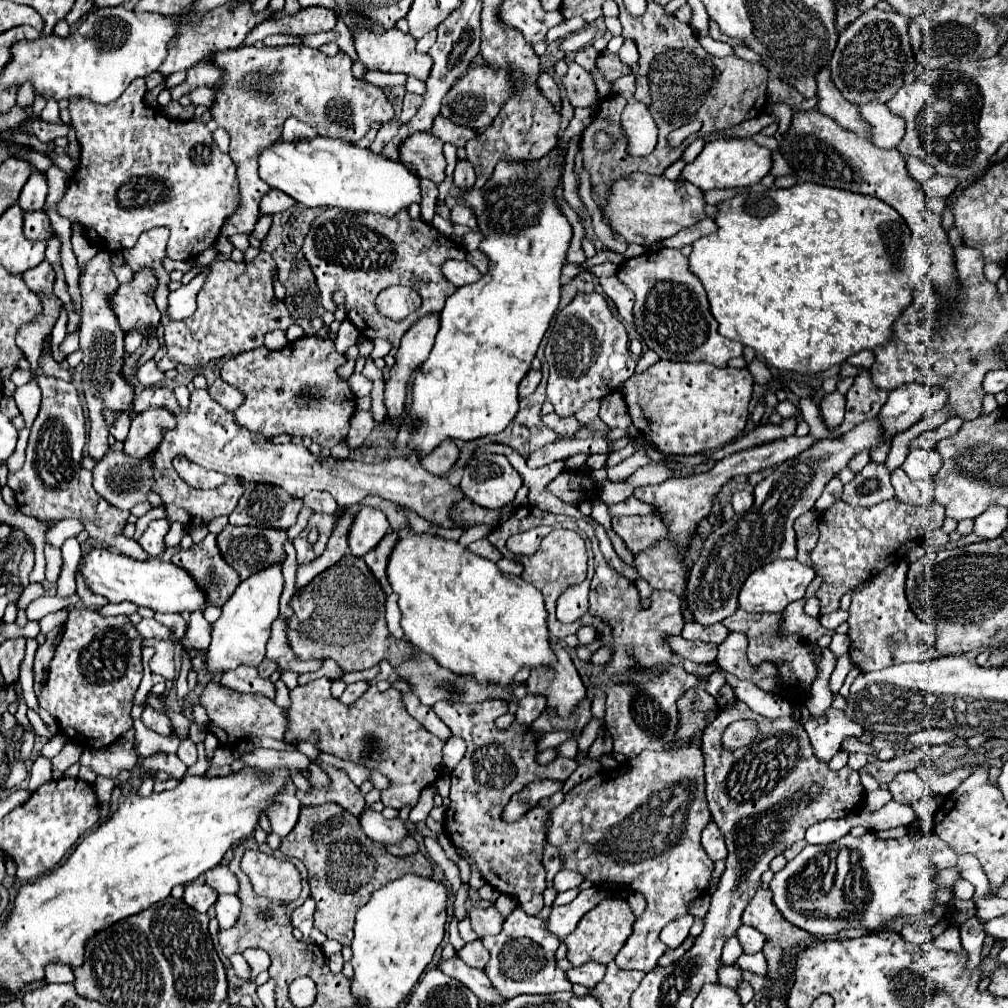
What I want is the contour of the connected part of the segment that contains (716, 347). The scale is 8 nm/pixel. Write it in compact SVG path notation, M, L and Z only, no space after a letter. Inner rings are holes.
M660 249L628 259L618 267L616 277L634 291L634 329L644 345L666 361L706 361L726 367L728 359L742 355L742 343L718 333L710 313L706 291L688 269L688 259L678 249Z

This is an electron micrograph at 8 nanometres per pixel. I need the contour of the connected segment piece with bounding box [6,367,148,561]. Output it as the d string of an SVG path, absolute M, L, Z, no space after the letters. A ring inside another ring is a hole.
M16 369L10 377L16 387L36 381L42 389L42 407L30 429L30 439L26 447L26 461L22 469L8 473L8 487L14 491L18 507L22 513L32 515L36 519L60 521L60 519L80 519L89 536L106 546L114 546L120 553L144 561L148 559L146 551L134 541L122 535L122 529L128 519L128 511L114 509L108 501L102 501L92 487L92 473L82 469L82 449L86 443L84 429L84 411L78 399L78 393L72 383L66 383L56 377L48 377L42 369Z

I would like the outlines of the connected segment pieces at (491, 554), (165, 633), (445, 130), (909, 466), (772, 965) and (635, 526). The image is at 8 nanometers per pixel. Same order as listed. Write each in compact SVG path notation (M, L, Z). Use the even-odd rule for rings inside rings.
M480 539L480 541L474 541L470 547L468 547L472 553L476 553L476 555L480 555L480 557L486 557L486 559L490 559L490 561L498 561L502 555L500 555L500 551L488 541L488 539Z
M142 619L138 625L136 625L138 633L146 639L168 639L170 641L170 633L172 629L168 627L162 627L156 619Z
M436 117L434 127L432 127L430 133L436 135L438 139L442 139L444 143L452 143L452 145L456 145L458 149L464 147L470 139L478 137L478 131L476 131L476 129L454 125L454 123L450 123L446 117Z
M914 449L908 453L906 461L902 463L902 469L910 479L932 481L932 477L938 473L940 465L942 465L942 457L936 451Z
M758 889L742 915L742 923L766 935L764 955L768 961L768 973L772 977L772 983L778 983L780 979L784 955L796 949L794 945L810 943L810 933L804 933L780 915L776 905L772 903L772 893L768 889Z
M654 511L644 517L612 517L612 527L632 555L658 545L666 537L666 525L662 525L662 519Z

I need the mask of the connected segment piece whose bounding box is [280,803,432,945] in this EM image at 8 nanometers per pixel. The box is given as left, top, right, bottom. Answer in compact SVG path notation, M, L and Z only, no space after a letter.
M334 803L302 807L298 825L286 837L282 837L280 851L286 857L296 857L306 865L310 897L316 901L314 927L340 945L350 945L356 911L368 903L376 889L406 873L432 877L432 863L424 859L420 851L404 857L390 855L382 843L376 843L364 835L358 819L352 813L346 813Z

